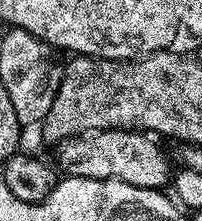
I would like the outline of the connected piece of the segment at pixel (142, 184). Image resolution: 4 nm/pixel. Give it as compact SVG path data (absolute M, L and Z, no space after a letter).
M105 129L90 134L88 141L76 140L72 149L60 155L61 164L75 177L92 177L98 181L124 181L131 184L139 181L138 189L164 188L170 182L173 168L167 162L165 154L159 150L158 140L152 139L146 132L130 129Z

